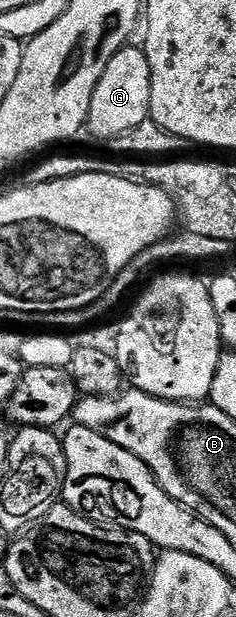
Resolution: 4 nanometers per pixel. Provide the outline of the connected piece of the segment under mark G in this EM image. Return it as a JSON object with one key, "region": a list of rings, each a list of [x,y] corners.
{"region":[[[138,45],[122,46],[109,60],[97,88],[93,88],[93,100],[89,104],[86,129],[95,138],[110,140],[137,128],[148,121],[151,112],[151,69],[147,54]]]}

